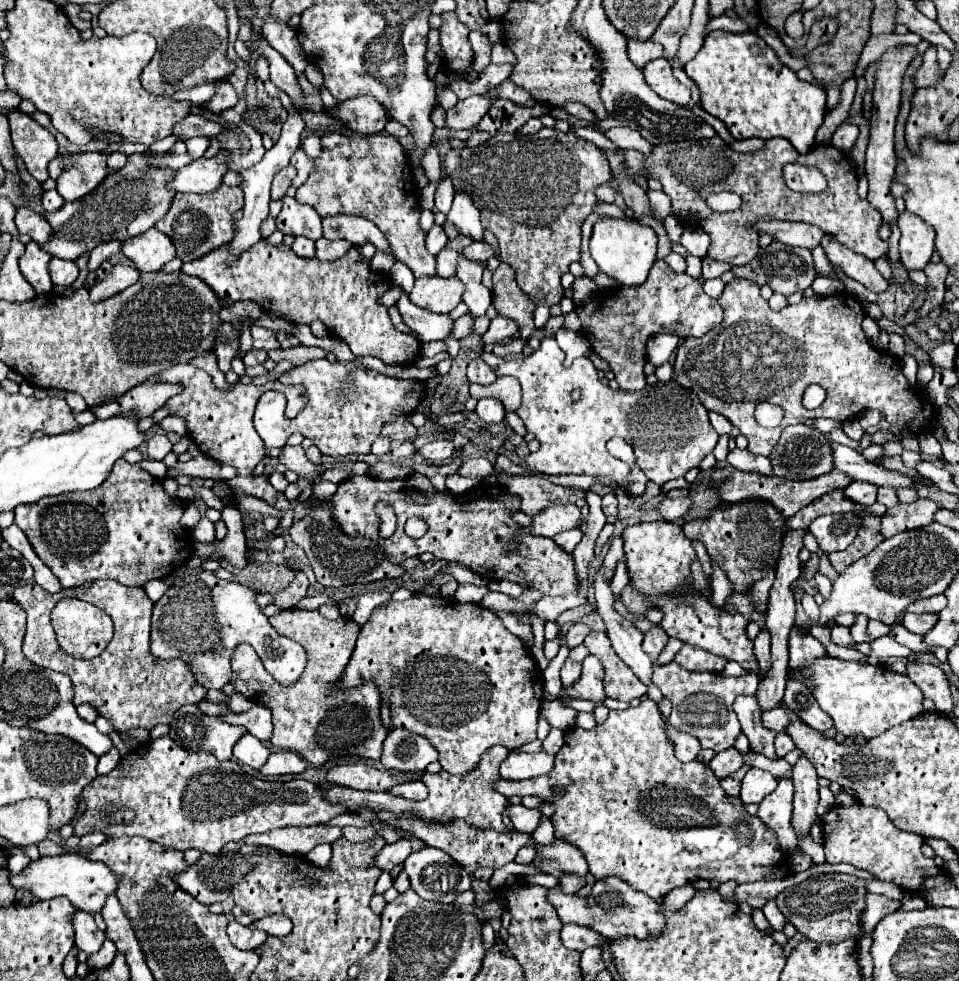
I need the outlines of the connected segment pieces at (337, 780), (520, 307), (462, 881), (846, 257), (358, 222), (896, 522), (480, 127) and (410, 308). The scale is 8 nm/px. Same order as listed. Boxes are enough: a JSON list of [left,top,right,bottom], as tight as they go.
[[327,763,421,791],[493,263,535,339],[403,847,471,903],[821,235,889,293],[321,213,391,251],[881,499,939,537],[465,99,552,137],[397,293,453,343]]

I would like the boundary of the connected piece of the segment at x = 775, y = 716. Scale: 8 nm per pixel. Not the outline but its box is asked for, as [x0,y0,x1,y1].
[761,707,789,731]

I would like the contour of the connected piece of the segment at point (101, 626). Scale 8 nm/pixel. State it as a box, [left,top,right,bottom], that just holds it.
[51,599,114,659]

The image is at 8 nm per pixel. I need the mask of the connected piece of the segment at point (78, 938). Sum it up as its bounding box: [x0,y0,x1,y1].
[71,911,105,953]

